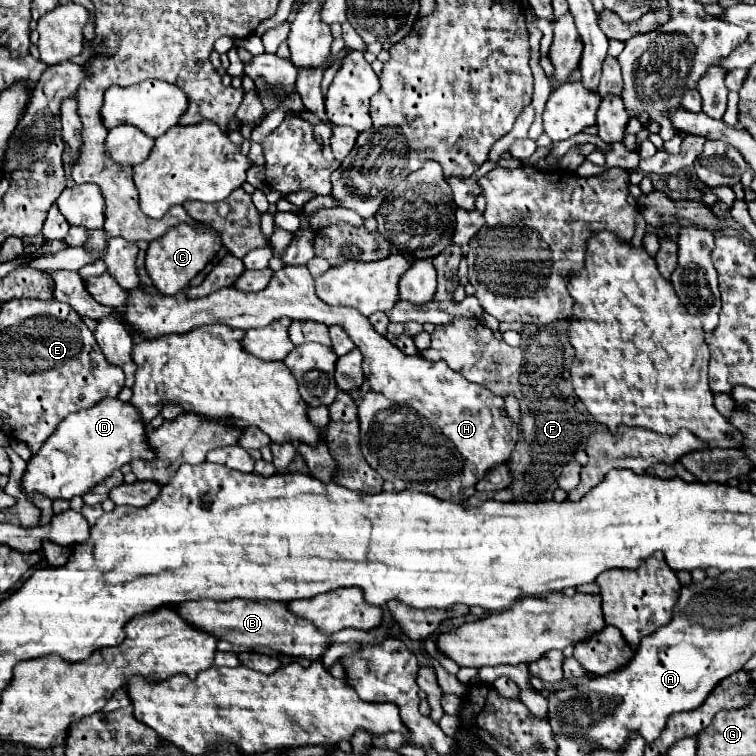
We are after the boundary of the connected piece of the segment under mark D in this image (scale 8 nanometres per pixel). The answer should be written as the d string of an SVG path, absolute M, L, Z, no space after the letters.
M105 398L89 410L73 412L57 426L53 436L49 436L27 464L21 486L25 492L41 492L51 500L71 500L73 496L81 496L123 464L137 458L153 460L155 452L149 448L145 436L145 422L137 408L119 398Z

